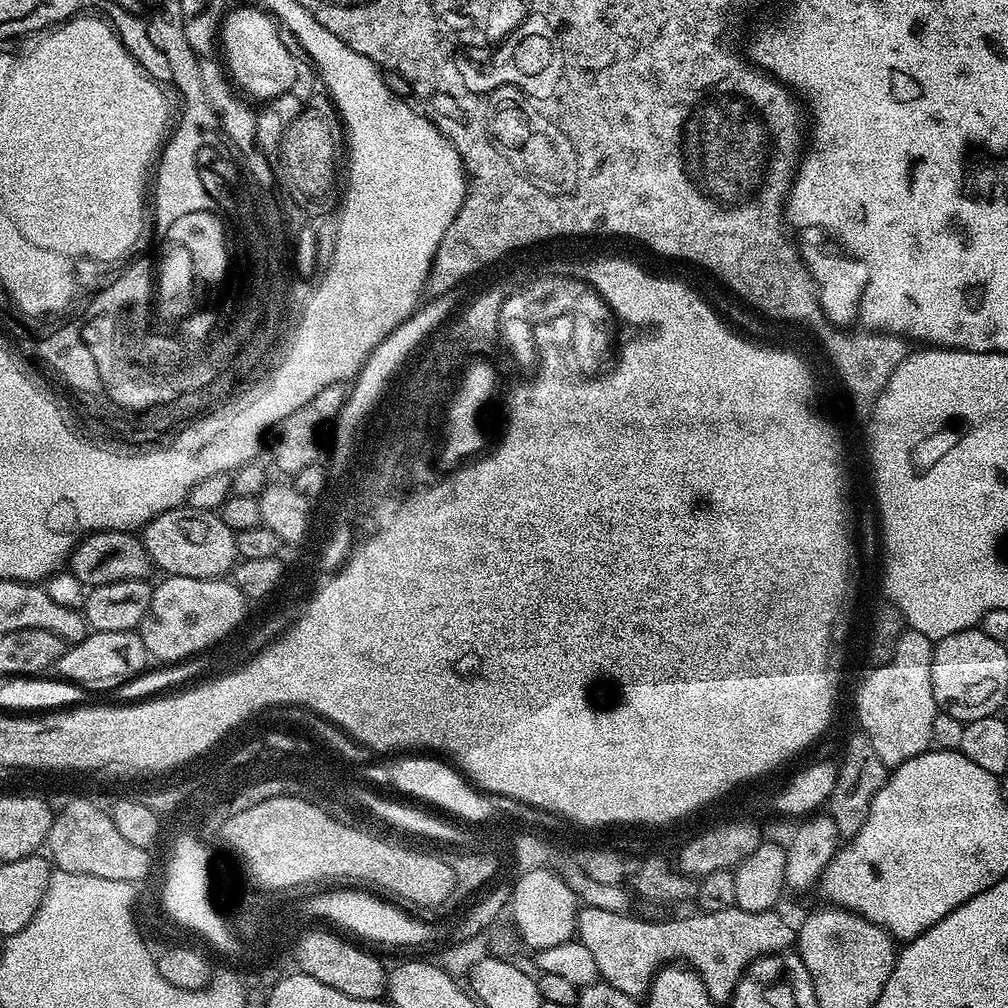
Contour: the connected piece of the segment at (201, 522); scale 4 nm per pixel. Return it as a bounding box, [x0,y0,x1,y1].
[142,506,239,579]

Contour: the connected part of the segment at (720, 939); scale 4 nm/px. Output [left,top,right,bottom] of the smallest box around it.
[576,906,797,1006]

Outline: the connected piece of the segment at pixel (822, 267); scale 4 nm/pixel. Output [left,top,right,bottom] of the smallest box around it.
[796,227,869,328]

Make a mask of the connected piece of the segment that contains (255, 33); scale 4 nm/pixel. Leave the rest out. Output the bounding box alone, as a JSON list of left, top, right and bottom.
[218,6,296,102]

